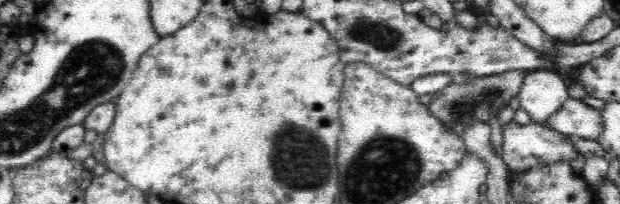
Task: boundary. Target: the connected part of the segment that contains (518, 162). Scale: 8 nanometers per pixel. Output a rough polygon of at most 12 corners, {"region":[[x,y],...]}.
{"region":[[502,126],[509,174],[583,155],[554,129]]}

